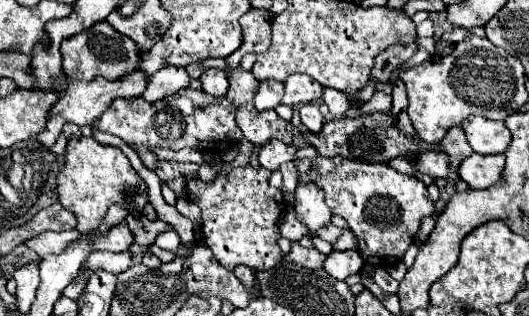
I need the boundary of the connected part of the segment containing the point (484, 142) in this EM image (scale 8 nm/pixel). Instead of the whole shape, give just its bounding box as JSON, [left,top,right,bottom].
[461,117,511,153]

